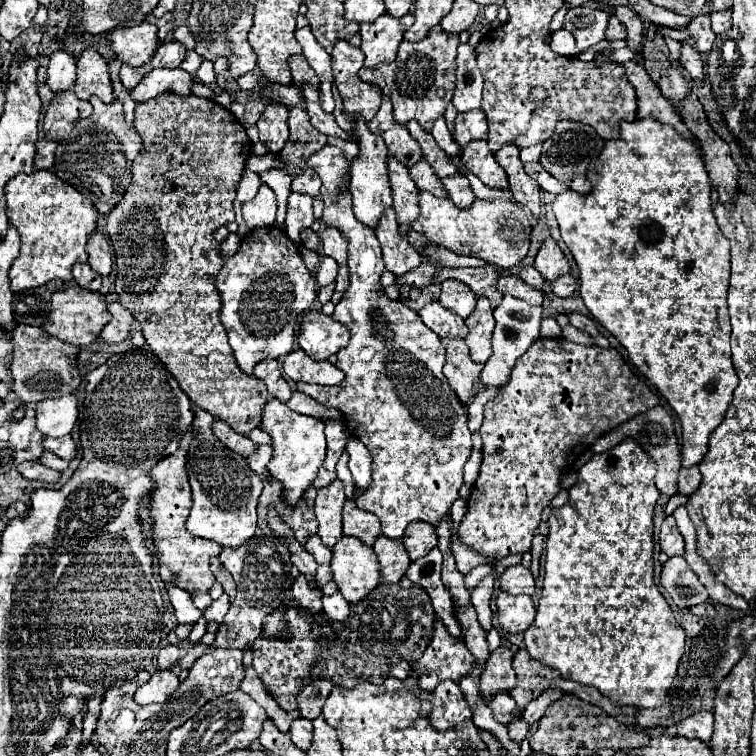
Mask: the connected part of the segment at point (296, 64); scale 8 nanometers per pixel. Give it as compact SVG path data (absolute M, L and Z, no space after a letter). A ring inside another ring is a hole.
M304 54L292 56L290 62L288 62L288 66L290 66L290 72L292 72L292 80L294 80L294 84L298 84L298 86L312 84L312 86L316 86L316 88L320 86L318 76L314 74L314 70L310 70L310 64L306 62Z

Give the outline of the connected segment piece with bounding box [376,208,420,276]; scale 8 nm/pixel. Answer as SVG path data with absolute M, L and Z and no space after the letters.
M388 208L380 218L376 228L376 238L380 240L382 246L382 258L386 270L390 270L392 274L404 276L406 272L410 272L420 264L420 254L398 232L394 208Z

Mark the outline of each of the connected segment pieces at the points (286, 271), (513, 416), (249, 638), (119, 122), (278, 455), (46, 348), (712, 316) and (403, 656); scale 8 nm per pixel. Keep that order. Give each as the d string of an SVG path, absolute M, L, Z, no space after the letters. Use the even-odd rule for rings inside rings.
M256 228L242 240L238 252L226 258L222 270L218 272L216 288L222 300L220 320L228 332L228 340L234 350L236 362L246 374L252 374L256 362L264 358L280 358L292 350L296 326L302 314L316 300L316 280L312 272L306 268L300 248L286 236L284 230L272 230L272 228Z
M538 338L514 364L510 382L500 386L496 398L484 406L484 424L480 428L484 460L460 522L460 540L488 558L528 552L542 522L544 508L548 508L560 492L562 472L570 468L596 438L656 404L656 394L632 372L618 350L574 344L566 338Z
M254 536L254 538L250 538L250 542L244 542L242 546L234 548L234 550L222 548L220 562L234 576L238 594L232 600L230 610L224 616L224 622L220 624L220 630L216 632L216 640L212 646L248 650L262 632L264 616L276 608L278 600L280 602L286 600L284 588L292 586L292 582L294 582L294 578L290 574L290 570L292 570L290 552L274 536Z
M90 98L90 104L94 106L92 114L74 126L68 140L58 144L54 172L90 198L100 214L110 214L132 182L132 162L140 152L142 140L134 128L124 124L124 112L118 100L114 104L104 104L98 98Z
M276 398L266 402L266 406L264 406L260 428L272 436L272 446L274 446L274 456L268 464L268 470L276 480L282 482L282 486L284 486L282 496L292 506L300 500L304 490L312 484L312 480L318 474L318 468L322 466L322 462L326 458L324 424L326 422L320 418L312 418L312 416L292 412L286 404L278 402Z
M18 324L12 330L12 342L14 342L14 362L10 366L14 376L14 394L26 402L36 404L46 398L58 398L72 394L80 386L80 372L76 368L76 354L78 346L64 344L62 340L50 336L38 326Z
M638 118L634 122L620 122L620 138L608 140L602 154L590 164L588 180L592 182L590 194L578 194L578 192L562 192L554 200L554 216L558 220L562 240L570 248L576 266L580 270L580 296L590 310L590 314L626 348L630 362L638 368L640 374L644 374L668 400L672 410L680 418L682 426L682 466L690 468L698 464L704 454L708 452L708 438L710 434L720 426L724 420L724 414L728 410L728 404L732 402L732 392L738 386L738 376L734 372L731 360L731 325L726 304L730 279L730 244L722 236L714 214L712 214L712 202L710 202L710 178L706 174L700 148L688 140L684 140L670 124L660 124L654 118Z
M406 576L398 584L378 584L366 600L352 604L350 610L350 618L344 622L332 620L336 644L326 650L324 662L314 668L314 678L328 678L346 688L354 688L366 680L382 684L398 660L418 660L432 640L434 610L430 596Z

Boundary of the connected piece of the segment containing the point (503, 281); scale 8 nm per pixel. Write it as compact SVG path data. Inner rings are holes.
M502 276L498 278L498 290L502 294L510 294L514 298L520 298L524 302L530 302L532 306L540 306L544 294L532 286L528 286L526 282L522 282L518 276Z

